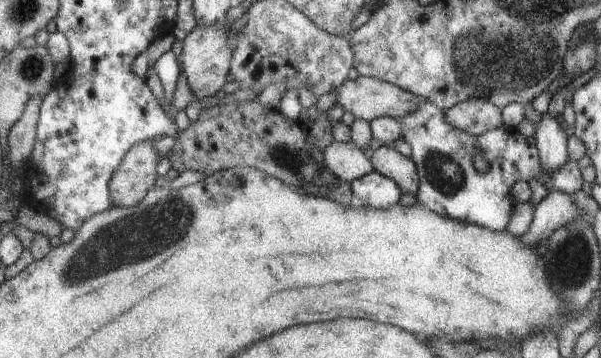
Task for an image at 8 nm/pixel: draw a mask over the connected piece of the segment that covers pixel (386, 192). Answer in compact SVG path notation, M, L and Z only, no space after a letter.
M375 170L349 182L351 194L360 199L362 207L385 209L396 204L402 194L396 182Z

